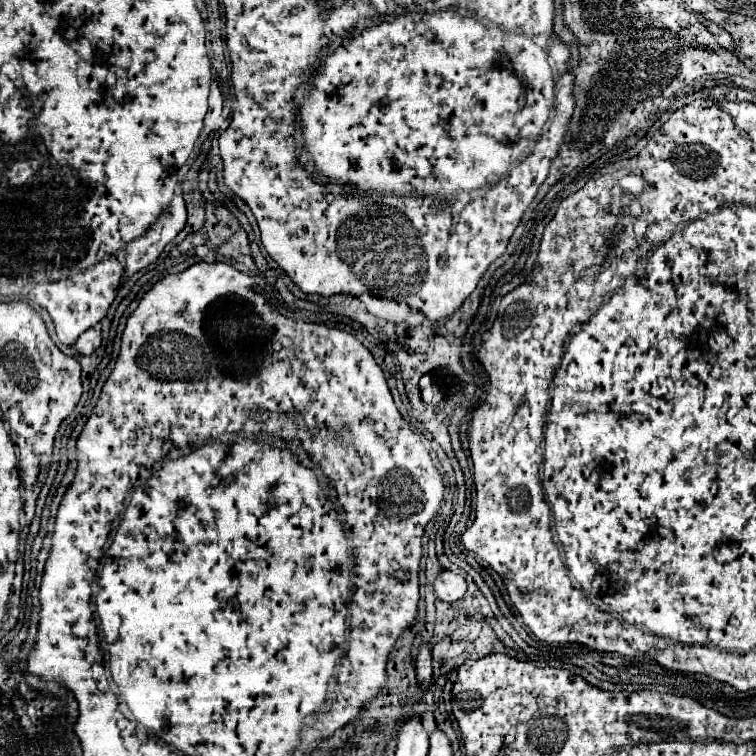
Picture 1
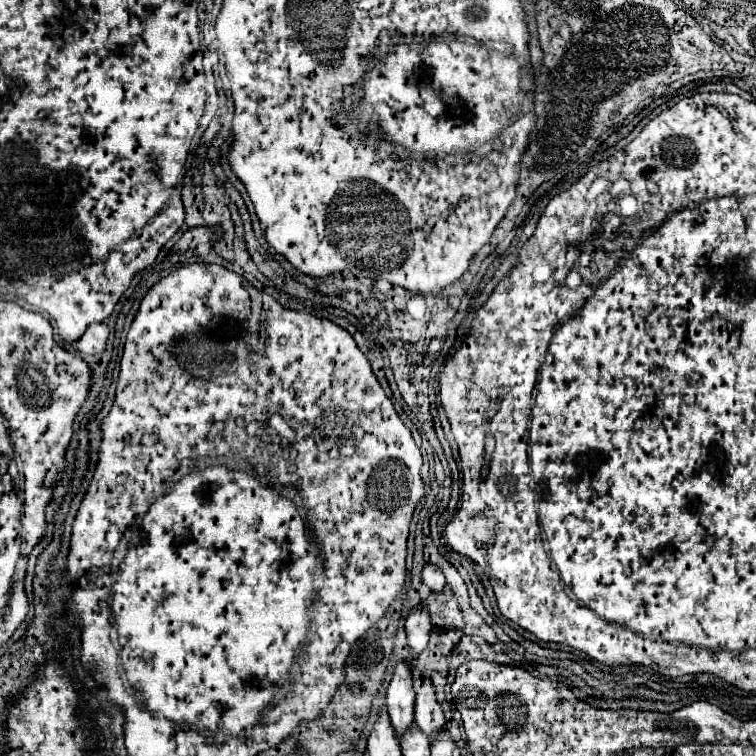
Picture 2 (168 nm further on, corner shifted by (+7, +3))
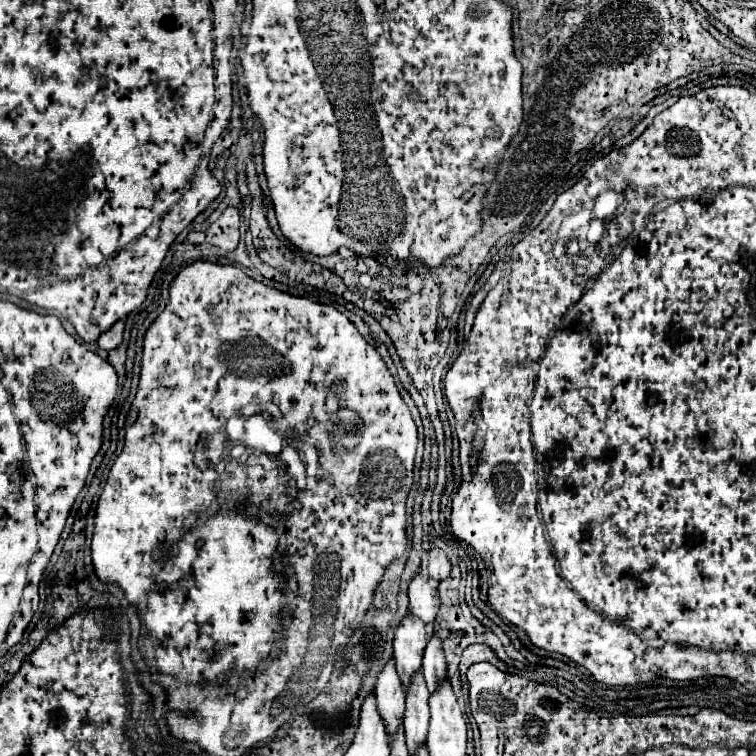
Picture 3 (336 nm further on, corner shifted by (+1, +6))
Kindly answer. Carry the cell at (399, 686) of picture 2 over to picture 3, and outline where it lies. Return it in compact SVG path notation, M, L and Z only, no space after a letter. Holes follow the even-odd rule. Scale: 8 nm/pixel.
M407 616L399 622L393 638L393 650L395 650L395 662L397 672L403 680L403 686L409 684L415 670L421 668L423 650L427 646L427 626L417 616Z

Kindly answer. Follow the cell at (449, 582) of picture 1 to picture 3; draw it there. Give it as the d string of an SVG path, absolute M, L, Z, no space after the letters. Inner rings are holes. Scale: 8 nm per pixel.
M433 548L433 550L429 552L427 570L429 570L429 576L431 576L433 580L439 580L439 582L445 580L445 578L449 576L449 572L451 572L451 562L449 562L447 554L445 554L443 550L439 550L439 548Z

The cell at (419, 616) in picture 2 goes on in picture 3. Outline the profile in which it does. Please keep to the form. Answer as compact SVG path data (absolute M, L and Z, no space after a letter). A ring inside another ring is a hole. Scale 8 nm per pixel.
M423 572L413 574L409 582L409 610L425 622L435 622L435 616L439 612L437 590L429 584Z

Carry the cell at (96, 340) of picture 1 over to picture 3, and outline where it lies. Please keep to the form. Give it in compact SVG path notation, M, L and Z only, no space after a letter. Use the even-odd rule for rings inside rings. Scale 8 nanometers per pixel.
M123 320L115 322L115 324L97 340L99 348L103 348L103 350L115 350L115 348L123 342L123 332L125 332L125 322L123 322Z

